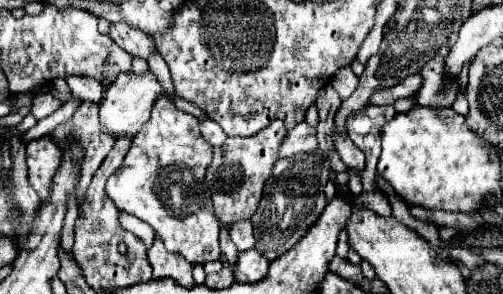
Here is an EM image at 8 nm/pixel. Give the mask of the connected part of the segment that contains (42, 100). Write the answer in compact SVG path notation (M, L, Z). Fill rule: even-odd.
M50 92L40 93L32 100L31 113L37 120L40 120L51 115L62 105L63 103L55 98Z

